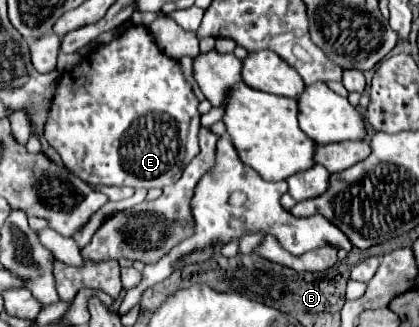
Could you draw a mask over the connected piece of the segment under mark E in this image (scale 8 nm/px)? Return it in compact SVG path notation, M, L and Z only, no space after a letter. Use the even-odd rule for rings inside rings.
M131 25L117 39L95 47L71 71L63 73L45 123L45 139L59 153L65 167L95 187L167 187L175 183L185 165L197 155L199 111L191 85L183 79L179 63L169 59L153 43L147 27Z

